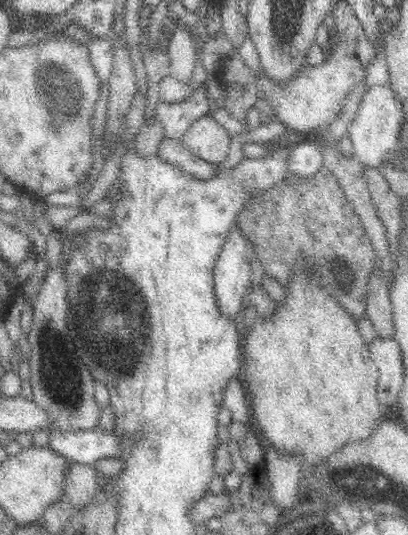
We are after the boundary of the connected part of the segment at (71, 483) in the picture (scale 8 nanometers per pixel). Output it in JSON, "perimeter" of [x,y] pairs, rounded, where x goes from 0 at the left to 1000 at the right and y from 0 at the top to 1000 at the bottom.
{"perimeter":[[[159,856],[157,921],[181,948],[206,944],[233,920],[235,880],[228,869],[206,869]]]}

